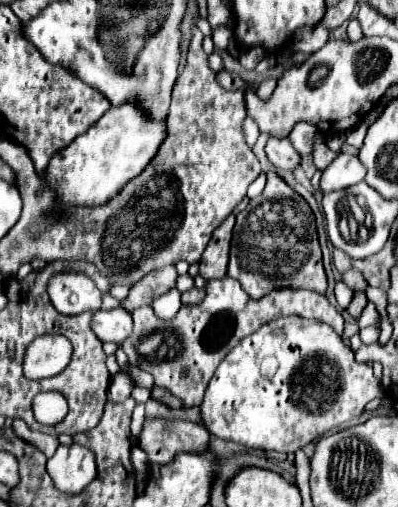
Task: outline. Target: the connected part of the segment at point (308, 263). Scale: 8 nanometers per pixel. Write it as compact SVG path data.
M268 172L264 192L236 216L228 276L236 278L252 298L278 288L308 288L320 294L328 288L314 214L276 172Z

